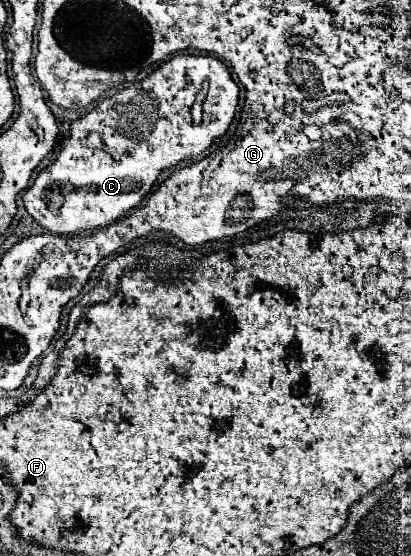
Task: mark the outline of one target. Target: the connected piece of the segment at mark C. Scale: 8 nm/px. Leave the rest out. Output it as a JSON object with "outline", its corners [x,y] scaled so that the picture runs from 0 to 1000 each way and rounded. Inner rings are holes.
{"outline":[[[423,99],[404,113],[394,113],[365,138],[321,149],[316,156],[297,160],[268,178],[253,178],[234,196],[224,196],[200,214],[175,221],[175,239],[156,254],[141,286],[107,308],[107,315],[92,315],[83,333],[63,344],[58,372],[107,412],[136,423],[190,423],[248,412],[268,405],[277,394],[287,394],[297,383],[336,372],[341,362],[365,347],[370,333],[380,329],[384,315],[399,304],[414,304],[438,290],[487,279],[526,250],[535,250],[555,236],[569,214],[574,189],[579,189],[579,153],[564,146],[540,110],[511,99],[487,99],[487,103]],[[496,146],[511,149],[506,167],[491,182],[496,207],[491,218],[472,225],[462,196]],[[219,239],[243,243],[243,257],[229,261],[229,268],[214,257]]]}

